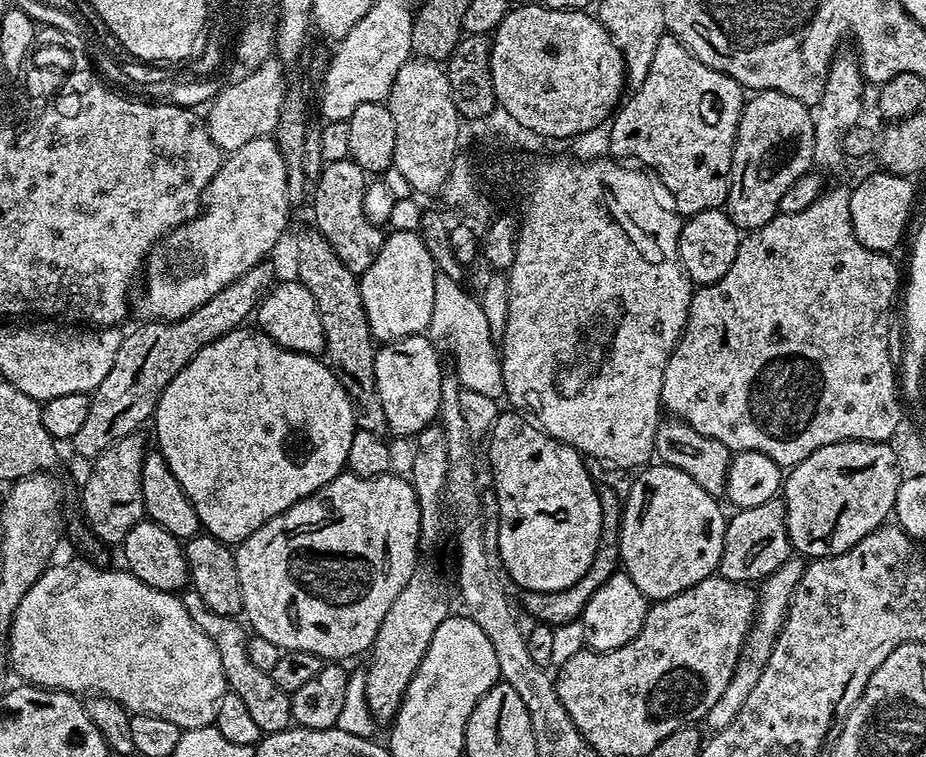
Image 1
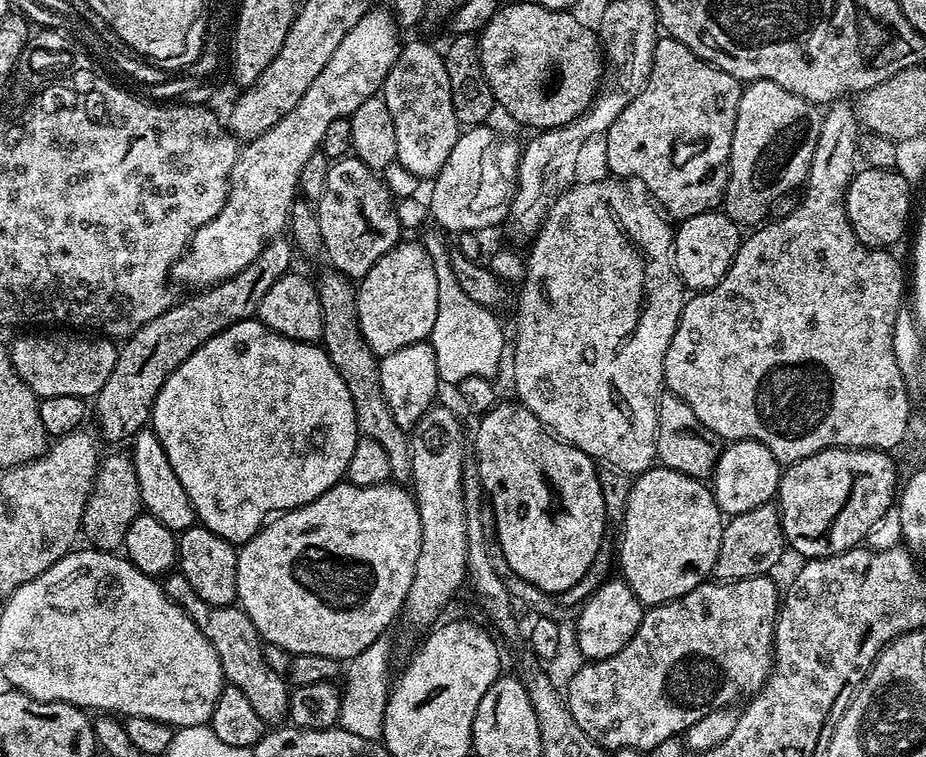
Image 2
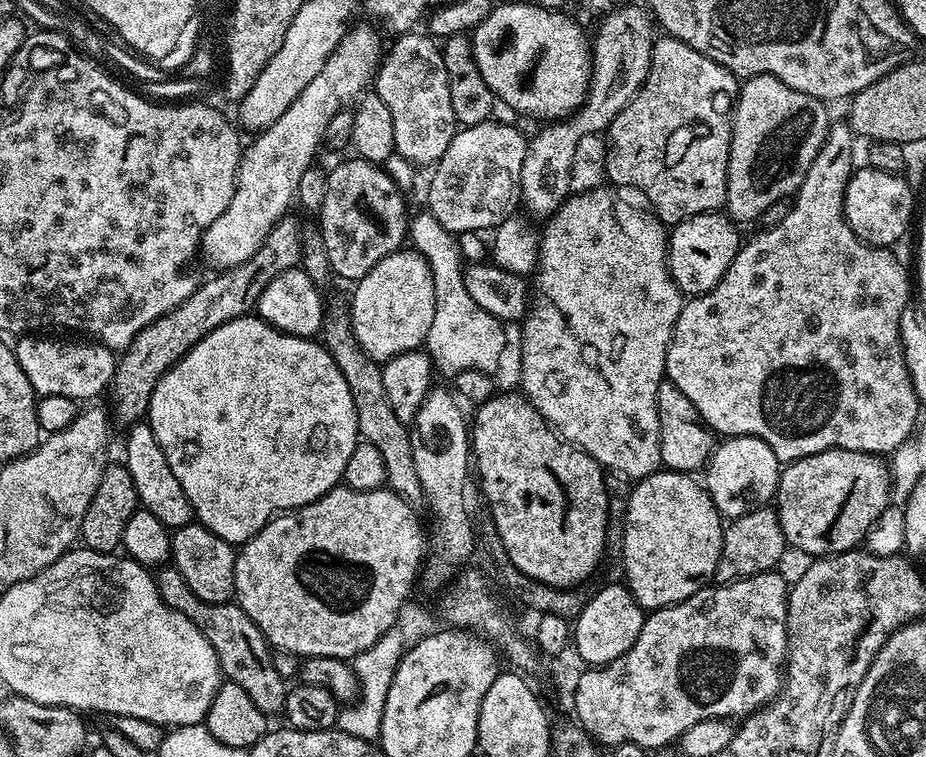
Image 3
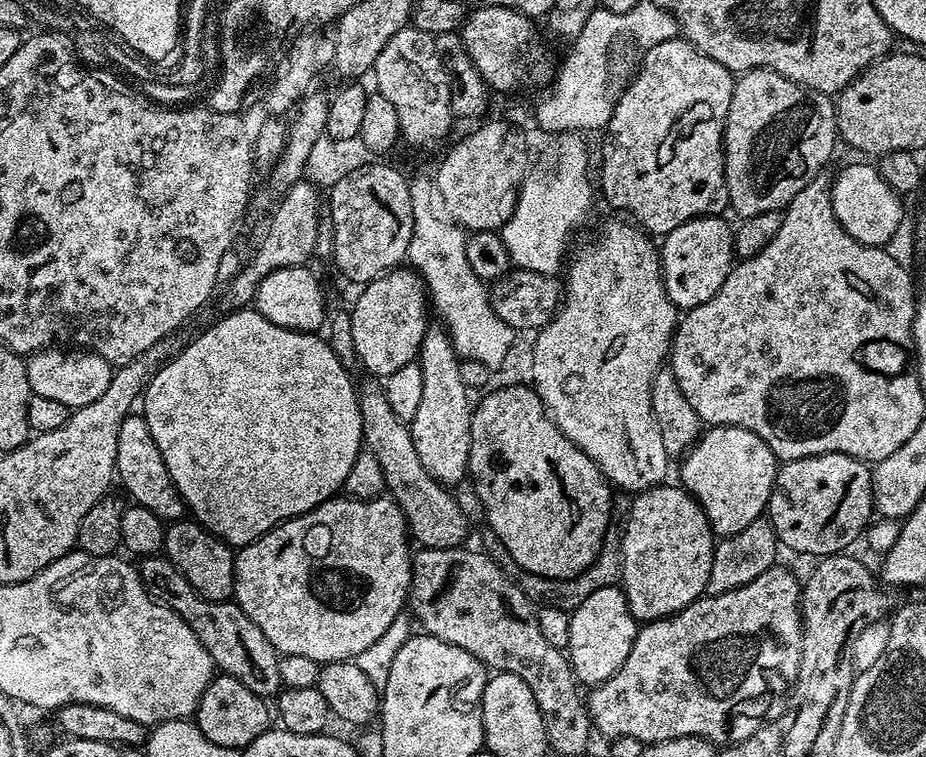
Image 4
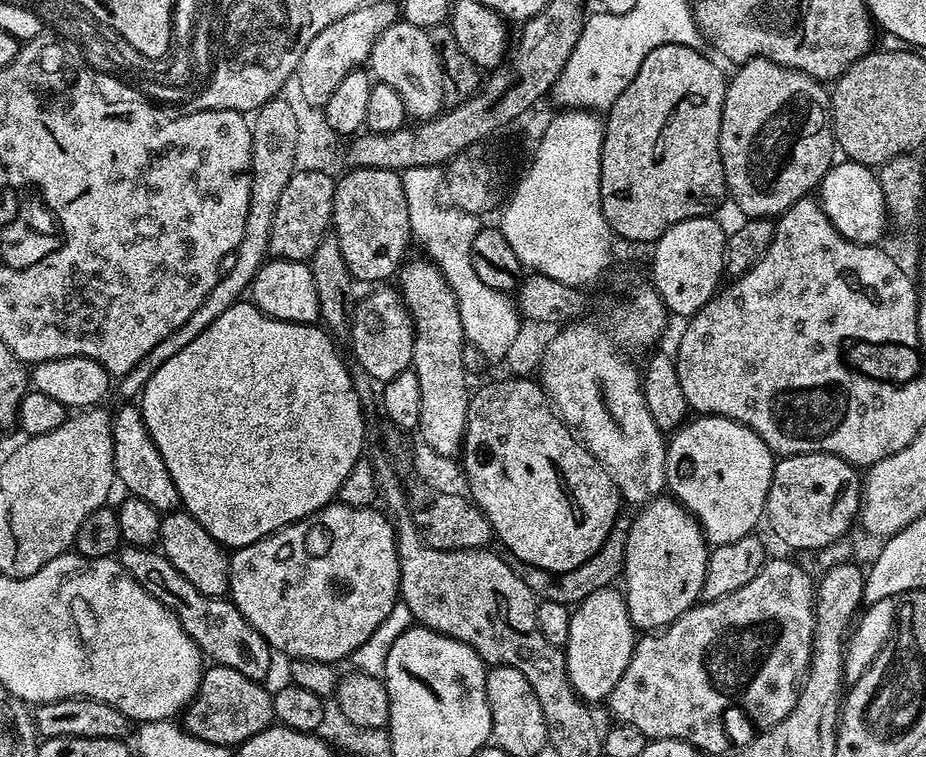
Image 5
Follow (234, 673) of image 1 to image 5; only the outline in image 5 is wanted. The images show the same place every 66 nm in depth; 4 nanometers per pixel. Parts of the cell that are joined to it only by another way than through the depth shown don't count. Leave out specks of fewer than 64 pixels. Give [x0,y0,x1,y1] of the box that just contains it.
[118,547,273,681]

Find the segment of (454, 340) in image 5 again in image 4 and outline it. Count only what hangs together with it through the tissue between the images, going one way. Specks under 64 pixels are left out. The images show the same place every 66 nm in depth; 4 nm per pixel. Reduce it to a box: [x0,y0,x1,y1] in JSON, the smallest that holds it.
[410,327,473,486]

